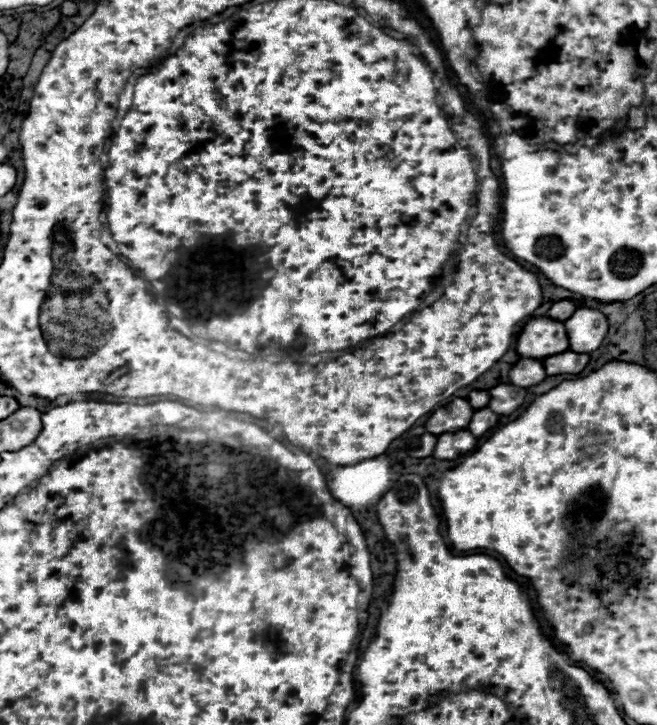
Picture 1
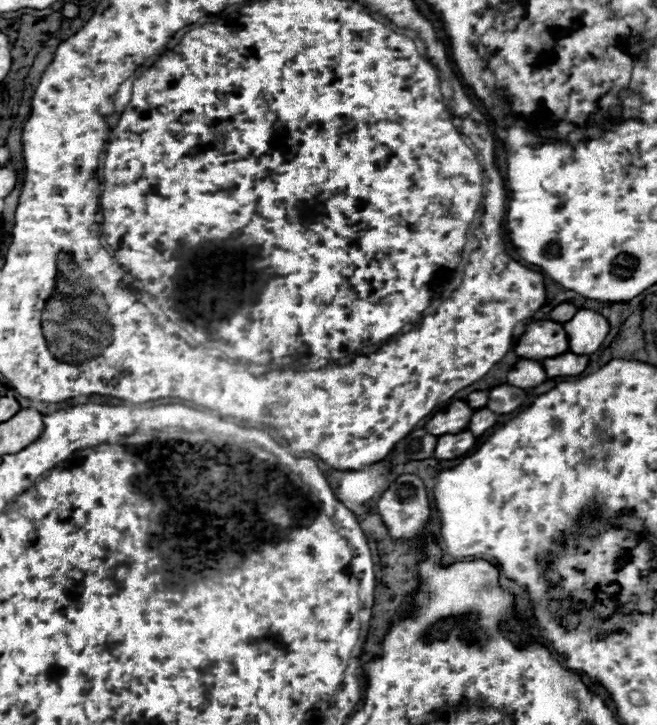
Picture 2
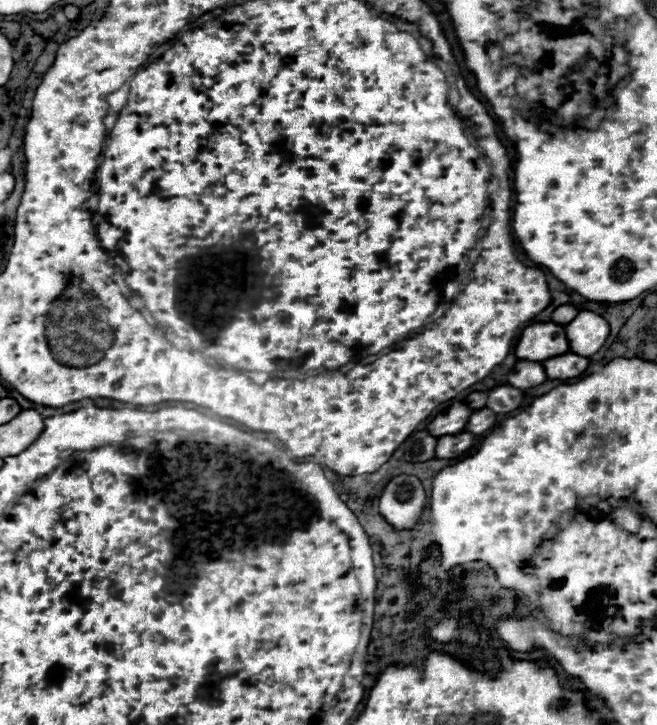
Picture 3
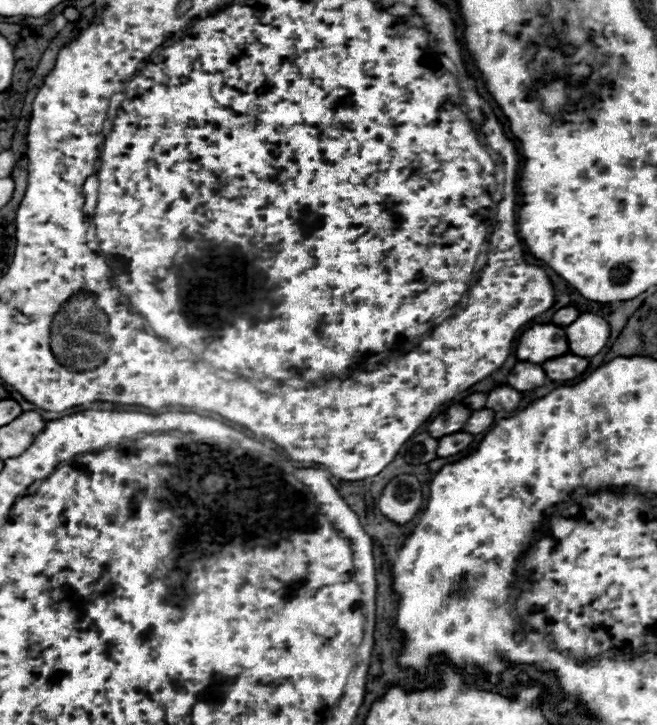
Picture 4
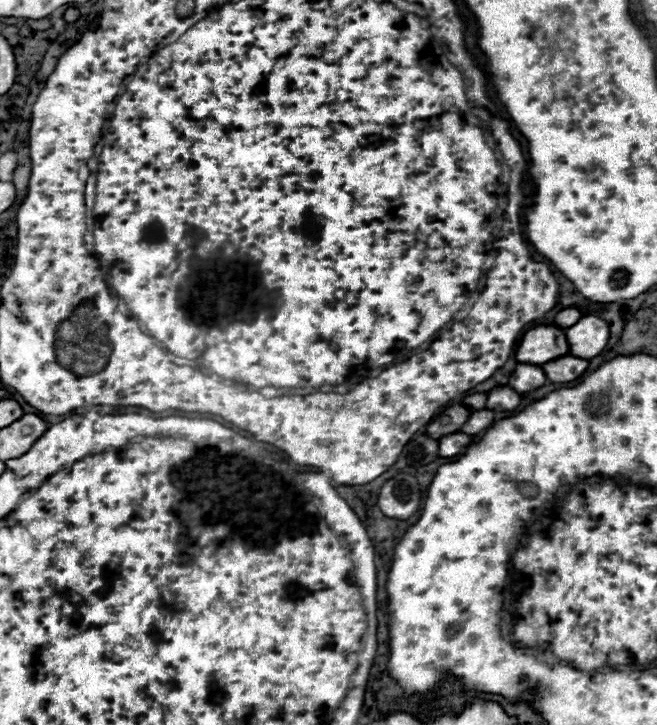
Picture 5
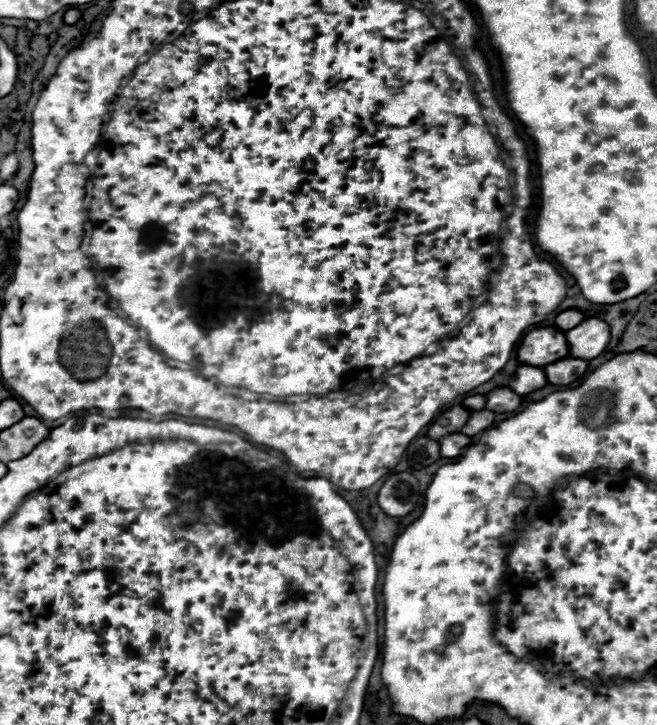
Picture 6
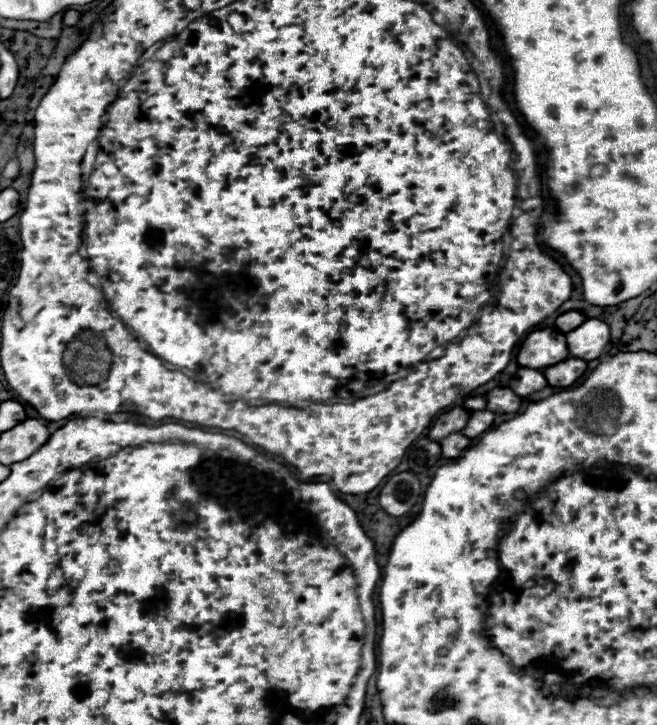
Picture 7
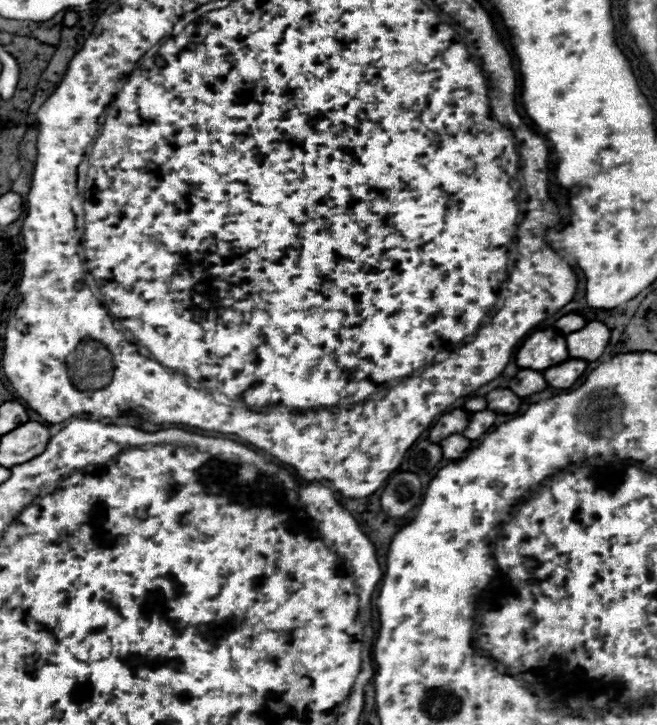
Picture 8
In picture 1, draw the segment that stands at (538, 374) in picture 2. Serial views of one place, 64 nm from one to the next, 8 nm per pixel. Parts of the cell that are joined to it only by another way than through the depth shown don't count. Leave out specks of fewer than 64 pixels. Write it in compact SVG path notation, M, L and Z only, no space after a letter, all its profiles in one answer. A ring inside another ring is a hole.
M520 358L514 368L510 370L510 384L520 386L520 388L528 388L528 386L536 386L546 378L544 366L540 360L534 358Z

